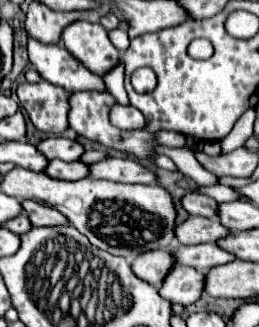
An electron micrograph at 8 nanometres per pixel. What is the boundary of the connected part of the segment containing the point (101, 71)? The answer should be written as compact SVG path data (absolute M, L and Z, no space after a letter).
M76 21L74 25L68 25L66 33L62 33L62 45L78 57L86 69L100 77L120 63L118 49L110 43L108 31L98 23Z

